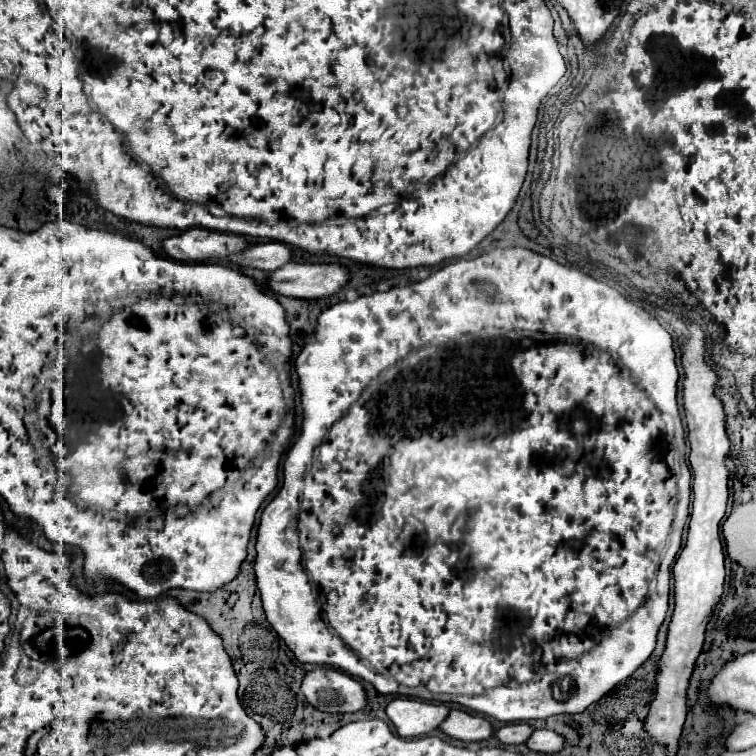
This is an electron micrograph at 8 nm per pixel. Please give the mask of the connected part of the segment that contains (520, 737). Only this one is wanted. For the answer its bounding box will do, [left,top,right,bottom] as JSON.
[494,724,536,744]

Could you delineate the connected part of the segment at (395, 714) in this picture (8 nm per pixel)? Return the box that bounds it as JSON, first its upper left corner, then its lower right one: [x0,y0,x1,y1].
[386,698,448,738]

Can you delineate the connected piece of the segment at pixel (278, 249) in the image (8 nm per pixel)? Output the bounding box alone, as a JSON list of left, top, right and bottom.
[228,242,294,270]

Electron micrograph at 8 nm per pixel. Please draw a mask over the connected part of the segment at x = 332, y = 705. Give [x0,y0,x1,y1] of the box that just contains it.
[302,666,368,714]

